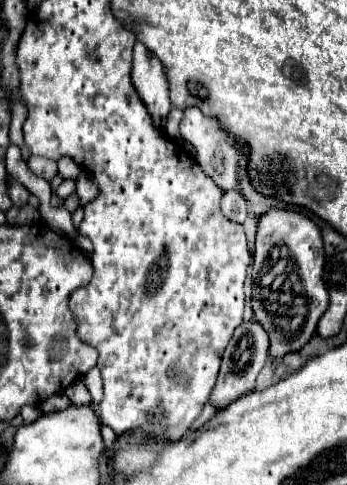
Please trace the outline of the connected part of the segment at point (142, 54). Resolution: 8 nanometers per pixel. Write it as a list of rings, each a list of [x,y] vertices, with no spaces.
[[[135,43],[133,47],[131,80],[143,103],[147,105],[151,117],[163,129],[171,109],[167,79],[163,67],[159,65],[159,59],[155,59],[151,51],[145,51],[143,43]]]

